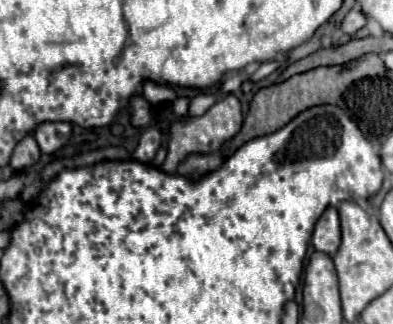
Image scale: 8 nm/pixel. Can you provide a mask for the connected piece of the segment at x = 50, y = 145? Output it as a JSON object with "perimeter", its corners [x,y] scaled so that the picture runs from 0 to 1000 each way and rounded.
{"perimeter":[[[104,377],[84,407],[104,469],[120,469],[120,475],[130,475],[145,457],[155,457],[160,444],[170,444],[176,414],[181,414],[176,377]]]}

